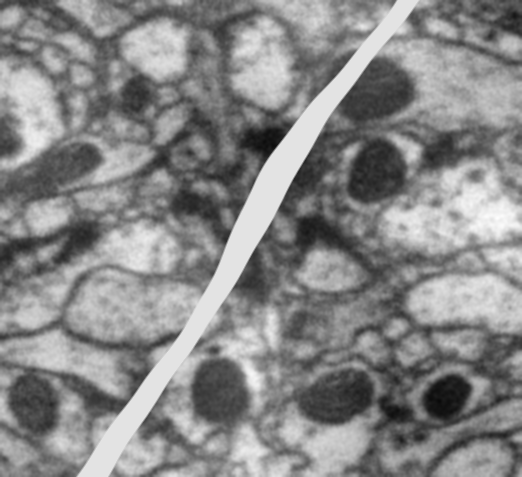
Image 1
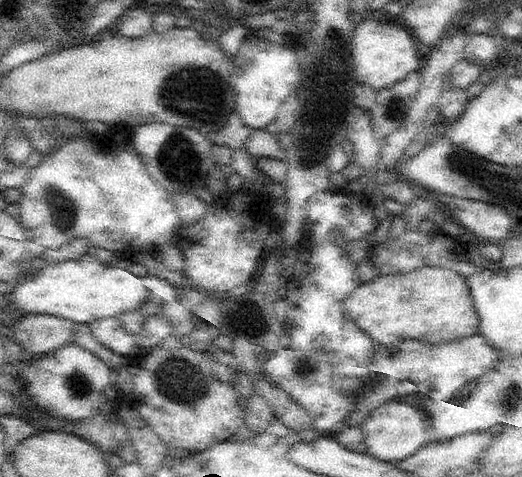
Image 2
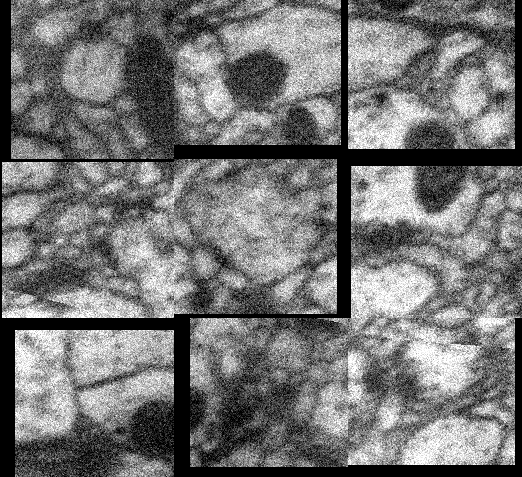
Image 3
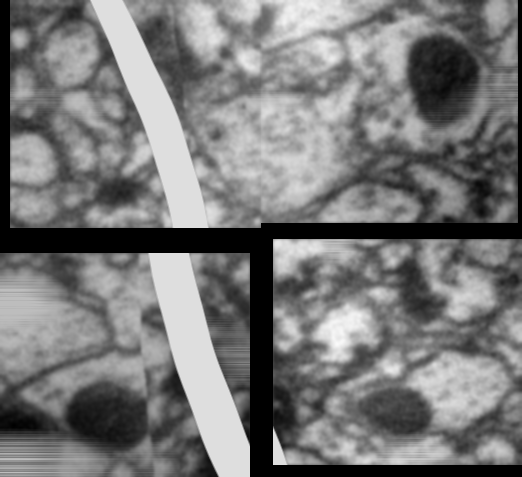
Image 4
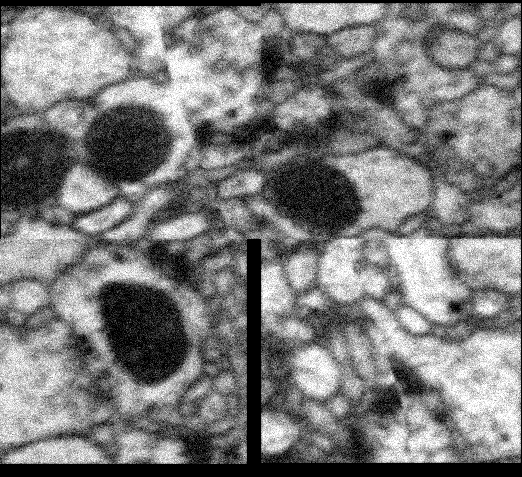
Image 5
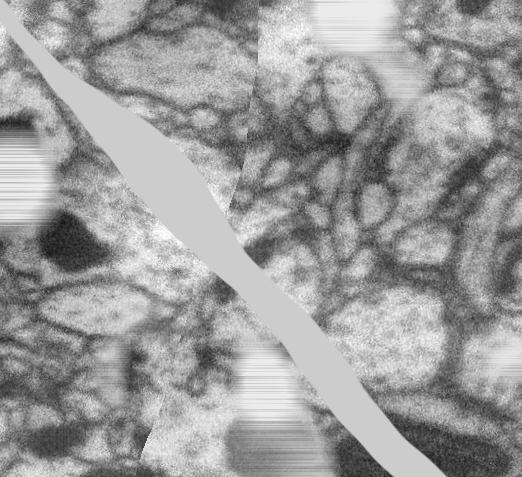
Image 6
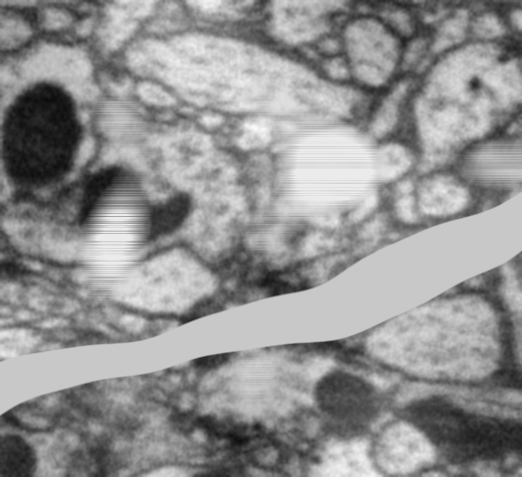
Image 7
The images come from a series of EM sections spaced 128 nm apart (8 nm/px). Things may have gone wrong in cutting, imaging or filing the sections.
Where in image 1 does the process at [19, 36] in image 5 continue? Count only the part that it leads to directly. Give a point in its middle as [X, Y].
[113, 308]

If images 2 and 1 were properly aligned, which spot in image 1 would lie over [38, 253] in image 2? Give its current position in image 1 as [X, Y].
[490, 267]

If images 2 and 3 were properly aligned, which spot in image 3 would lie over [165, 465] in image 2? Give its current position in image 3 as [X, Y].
[352, 459]

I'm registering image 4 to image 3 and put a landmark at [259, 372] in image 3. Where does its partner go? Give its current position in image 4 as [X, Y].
[220, 337]

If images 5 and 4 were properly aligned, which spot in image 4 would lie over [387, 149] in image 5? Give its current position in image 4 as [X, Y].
[447, 354]

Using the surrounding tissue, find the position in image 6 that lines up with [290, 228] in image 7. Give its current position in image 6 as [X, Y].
[236, 309]

